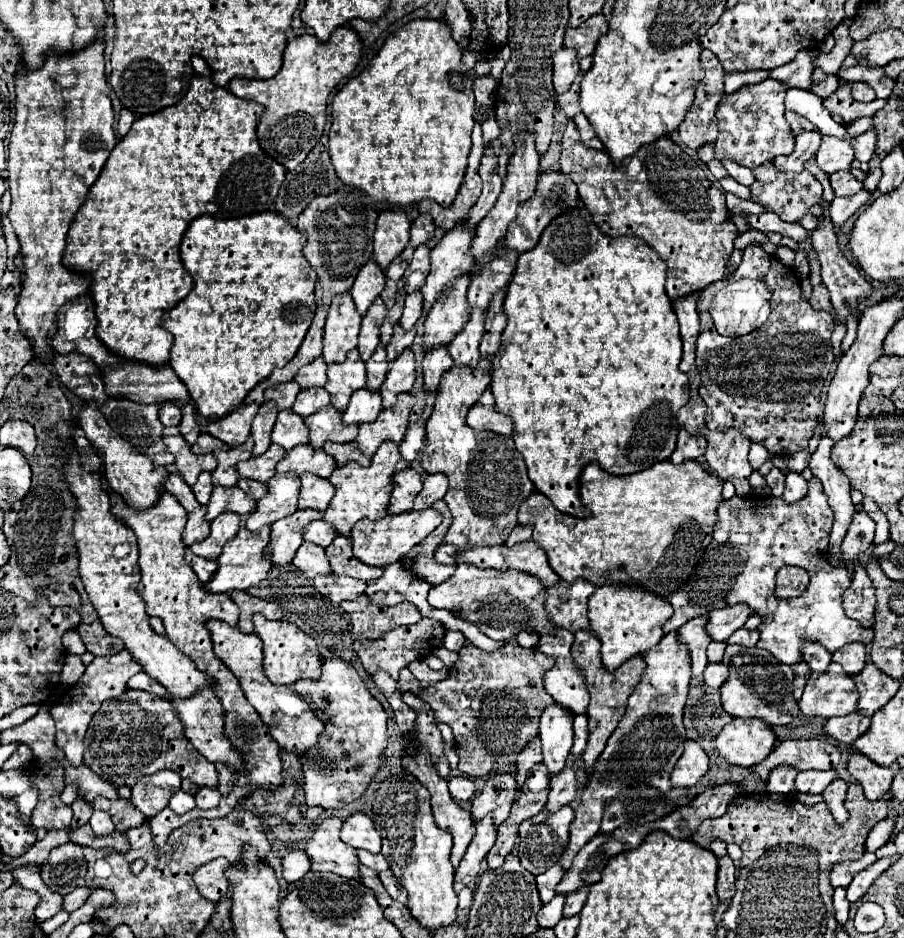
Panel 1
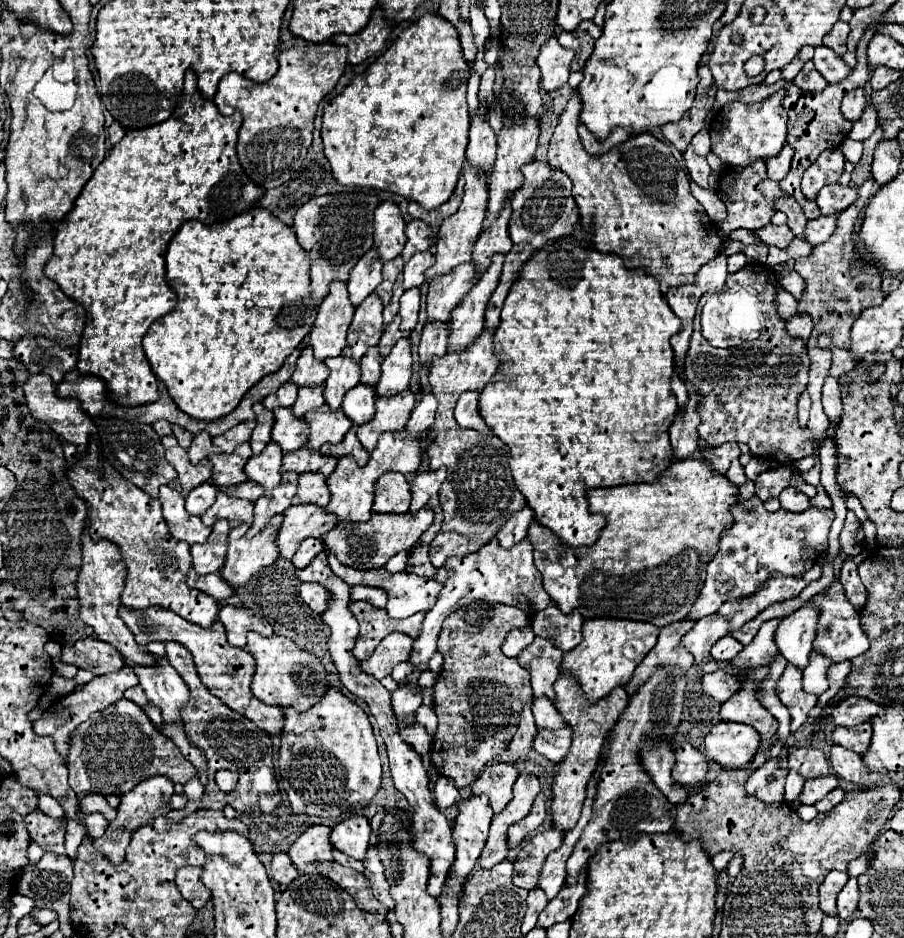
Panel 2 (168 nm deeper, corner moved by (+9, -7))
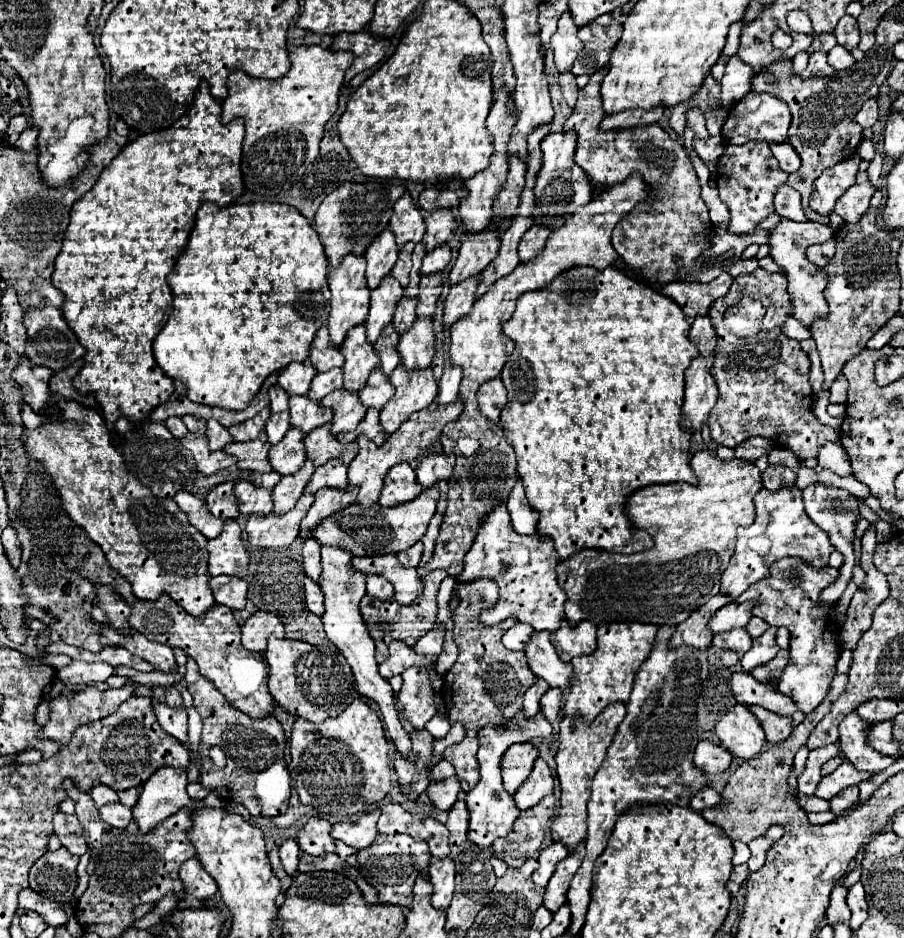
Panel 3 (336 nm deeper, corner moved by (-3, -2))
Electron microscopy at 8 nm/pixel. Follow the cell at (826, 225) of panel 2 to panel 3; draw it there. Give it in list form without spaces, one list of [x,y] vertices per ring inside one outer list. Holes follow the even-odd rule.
[[[782,218],[780,224],[772,230],[772,238],[770,238],[770,256],[784,268],[786,272],[786,278],[788,278],[788,292],[790,292],[790,298],[792,298],[792,308],[794,308],[794,316],[804,324],[804,326],[810,326],[814,318],[818,316],[824,316],[828,312],[826,308],[826,300],[822,296],[824,288],[826,288],[826,282],[828,282],[828,276],[816,266],[816,264],[810,264],[804,256],[804,250],[810,246],[810,244],[820,244],[820,242],[826,242],[834,236],[830,224],[820,224],[820,222],[794,222],[794,220],[788,220],[788,218]]]

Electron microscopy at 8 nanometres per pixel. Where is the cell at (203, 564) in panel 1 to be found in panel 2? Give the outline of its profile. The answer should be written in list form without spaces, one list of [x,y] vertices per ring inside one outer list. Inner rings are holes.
[[[190,569],[190,573],[188,573],[188,587],[202,591],[202,593],[214,597],[216,601],[226,601],[234,593],[234,589],[228,583],[224,583],[220,573],[218,575],[210,573],[210,575],[200,577],[200,575],[194,573],[194,569]]]

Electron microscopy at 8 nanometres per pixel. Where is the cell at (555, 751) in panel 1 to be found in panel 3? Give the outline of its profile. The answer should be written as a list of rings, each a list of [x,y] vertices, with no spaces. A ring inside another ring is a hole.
[[[550,688],[542,700],[540,700],[540,710],[546,716],[548,722],[556,722],[558,720],[558,712],[560,712],[560,704],[562,704],[562,692],[556,688]]]

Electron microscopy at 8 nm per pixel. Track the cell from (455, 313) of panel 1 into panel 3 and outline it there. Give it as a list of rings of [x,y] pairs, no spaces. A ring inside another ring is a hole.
[[[488,228],[484,234],[476,234],[476,238],[464,238],[462,234],[462,246],[456,258],[454,268],[450,270],[450,284],[458,284],[466,278],[472,278],[480,274],[498,254],[500,240],[496,234],[492,234],[492,228]]]

